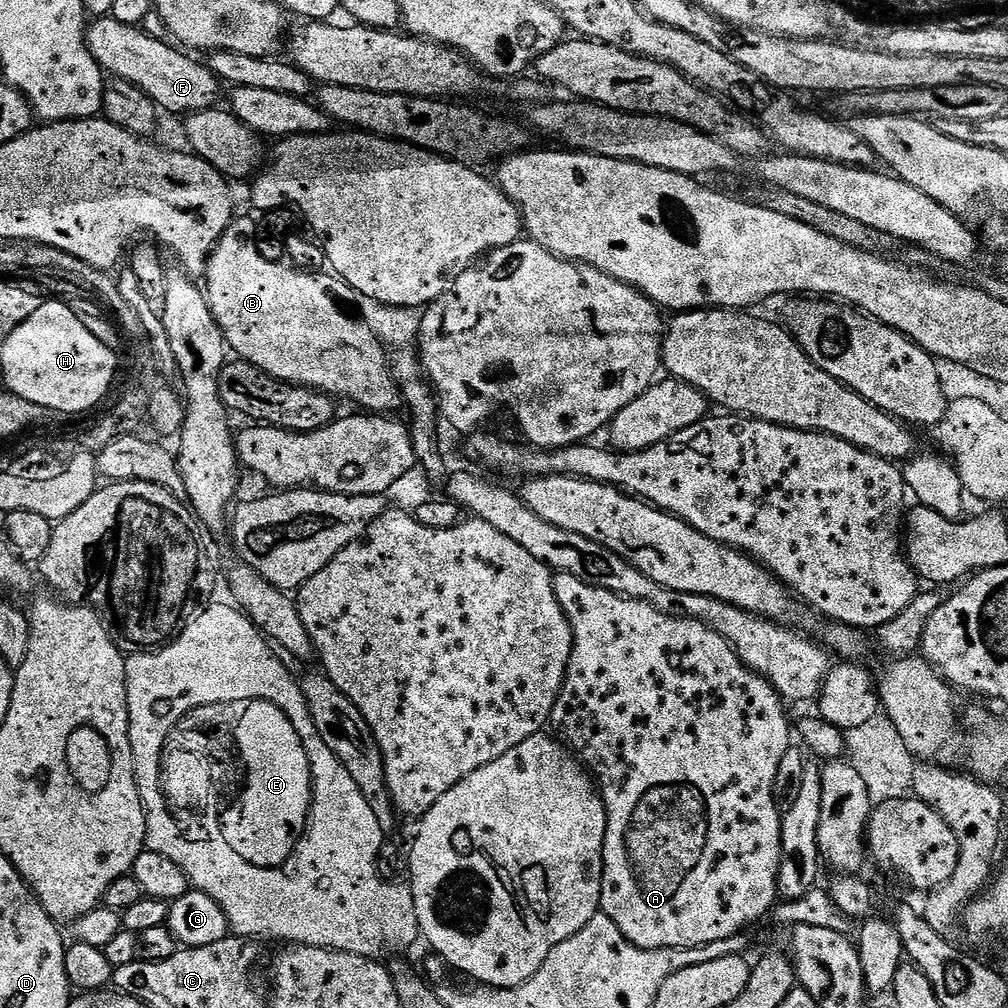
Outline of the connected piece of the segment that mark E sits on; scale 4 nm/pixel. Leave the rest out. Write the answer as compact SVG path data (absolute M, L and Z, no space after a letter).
M256 704L252 712L242 714L240 748L244 748L244 756L248 756L252 784L248 784L244 804L240 804L236 812L226 812L224 815L224 832L228 832L232 848L236 848L236 852L244 852L248 860L256 860L256 864L280 864L280 860L288 856L288 848L292 848L292 840L296 840L300 824L304 824L304 804L308 804L308 768L304 768L304 752L300 752L300 744L296 744L292 728L284 724L284 716L280 716L276 708L268 708L268 704Z

